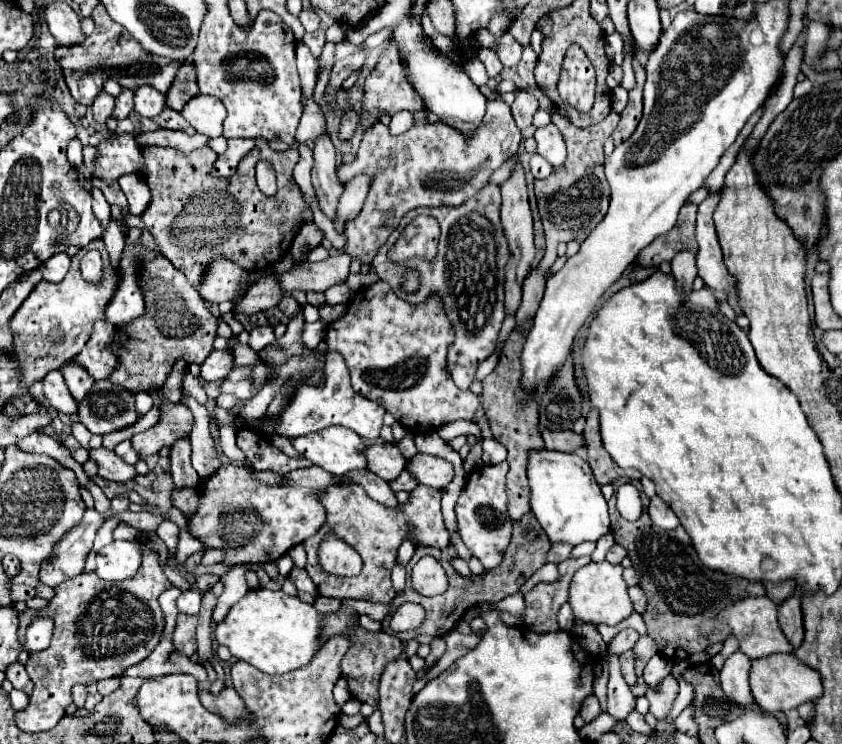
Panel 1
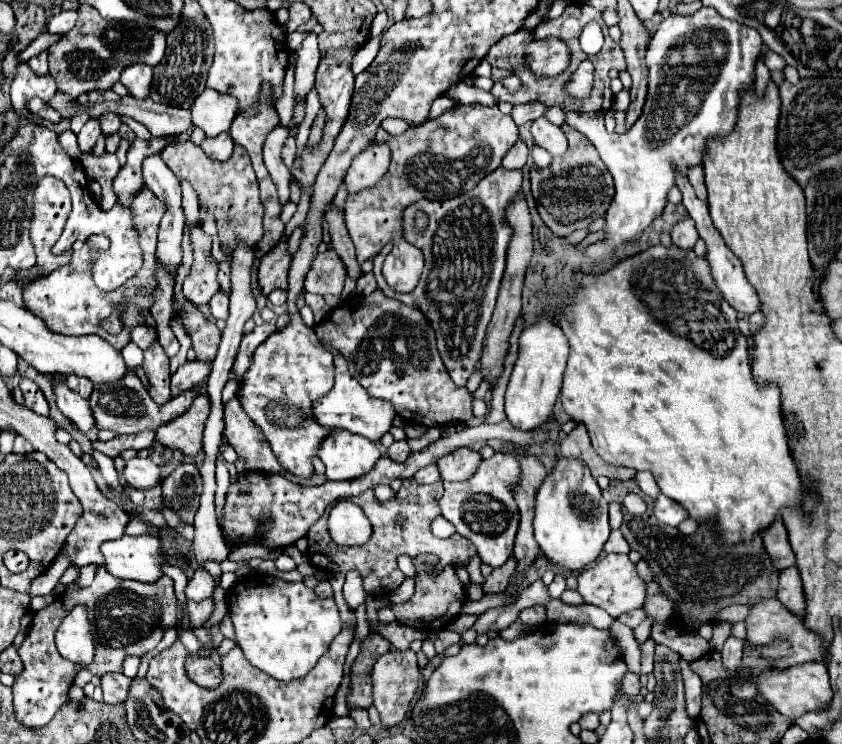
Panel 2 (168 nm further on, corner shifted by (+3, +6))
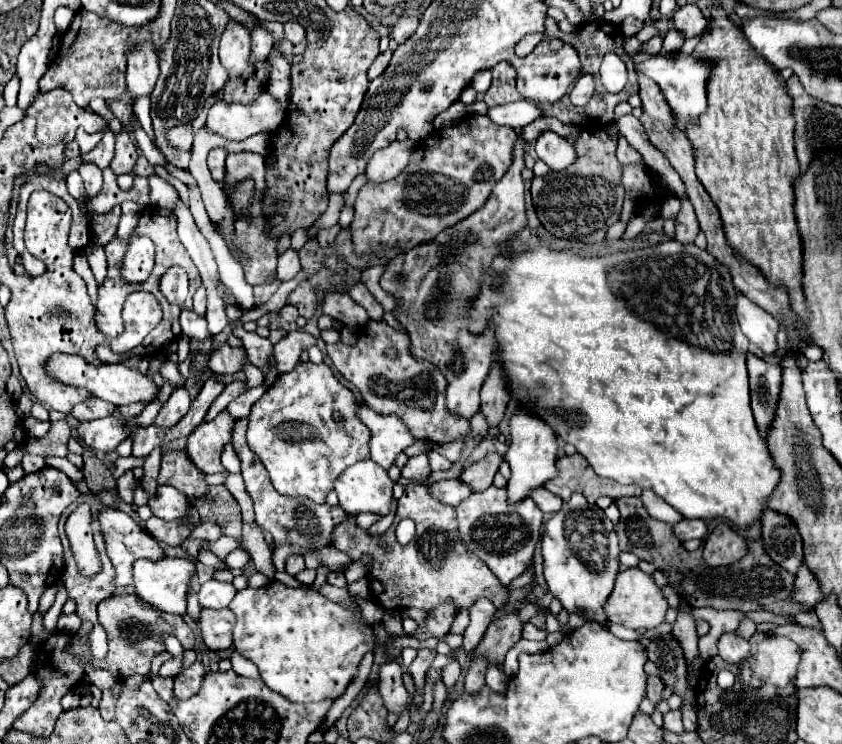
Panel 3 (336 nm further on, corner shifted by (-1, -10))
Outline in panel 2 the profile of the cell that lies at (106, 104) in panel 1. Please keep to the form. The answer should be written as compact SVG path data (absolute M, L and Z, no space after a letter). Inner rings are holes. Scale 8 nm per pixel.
M90 118L84 126L82 126L82 130L78 132L78 148L80 148L80 152L84 152L84 154L90 154L92 150L94 150L94 146L96 146L96 140L98 140L98 136L100 136L102 132L100 132L100 118Z

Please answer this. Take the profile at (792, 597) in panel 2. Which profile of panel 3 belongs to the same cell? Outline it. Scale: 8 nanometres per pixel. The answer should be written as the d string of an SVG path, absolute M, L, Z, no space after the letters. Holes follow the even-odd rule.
M800 566L798 574L796 574L794 590L792 590L792 600L802 604L802 606L808 606L810 610L814 610L814 606L822 600L818 582L814 580L814 576L808 572L806 566Z

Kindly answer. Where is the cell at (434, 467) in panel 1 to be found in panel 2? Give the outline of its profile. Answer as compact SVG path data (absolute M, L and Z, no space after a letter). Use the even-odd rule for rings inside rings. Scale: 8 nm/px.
M458 448L452 454L442 456L436 466L442 472L442 480L468 480L476 472L480 462L480 452L470 448Z

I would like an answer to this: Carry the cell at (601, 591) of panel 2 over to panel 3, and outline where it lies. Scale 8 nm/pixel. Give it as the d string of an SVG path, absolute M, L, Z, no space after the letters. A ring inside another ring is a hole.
M626 568L626 570L618 572L614 590L604 604L604 614L606 614L608 622L620 624L620 626L632 628L632 630L656 628L658 624L664 622L666 610L668 610L668 604L666 604L666 598L662 596L662 590L654 584L652 576L644 574L640 568Z

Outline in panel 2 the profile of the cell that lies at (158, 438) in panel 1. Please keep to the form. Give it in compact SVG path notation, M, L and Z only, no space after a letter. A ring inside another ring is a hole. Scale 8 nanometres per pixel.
M200 394L188 412L174 418L164 428L158 428L156 440L172 450L180 450L186 456L196 458L202 452L202 432L208 414L210 400L206 400L206 394Z

